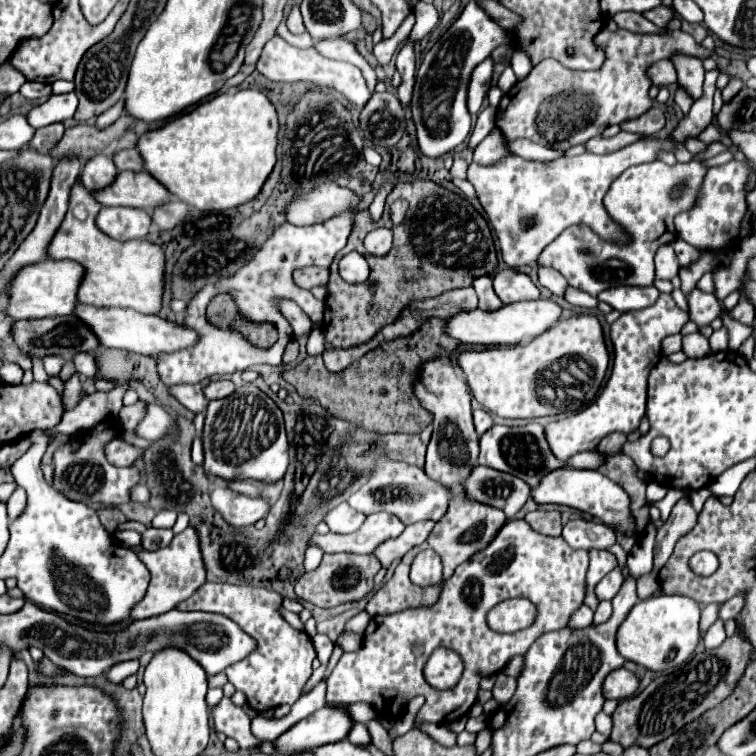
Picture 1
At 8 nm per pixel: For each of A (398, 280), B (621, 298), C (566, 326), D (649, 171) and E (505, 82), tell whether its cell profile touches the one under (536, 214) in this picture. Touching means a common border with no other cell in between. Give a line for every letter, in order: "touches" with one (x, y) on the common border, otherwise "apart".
A: touches (490, 226)
B: apart
C: apart
D: touches (607, 213)
E: apart

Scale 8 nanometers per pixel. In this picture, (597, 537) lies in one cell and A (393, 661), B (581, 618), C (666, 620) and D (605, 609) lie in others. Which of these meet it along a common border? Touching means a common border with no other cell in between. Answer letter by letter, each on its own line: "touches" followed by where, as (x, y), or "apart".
A: touches (572, 547)
B: apart
C: apart
D: apart

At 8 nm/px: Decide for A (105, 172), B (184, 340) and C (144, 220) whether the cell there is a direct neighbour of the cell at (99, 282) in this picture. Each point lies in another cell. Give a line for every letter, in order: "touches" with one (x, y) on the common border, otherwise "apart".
A: touches (85, 186)
B: touches (119, 307)
C: touches (112, 237)

